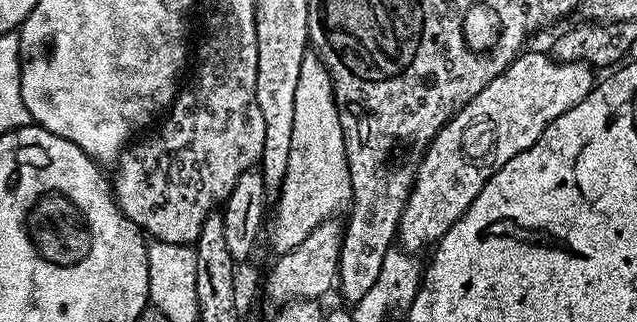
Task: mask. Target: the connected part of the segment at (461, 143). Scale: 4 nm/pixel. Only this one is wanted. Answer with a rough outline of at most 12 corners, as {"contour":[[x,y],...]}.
{"contour":[[518,55],[424,148],[399,243],[436,244],[595,86]]}

